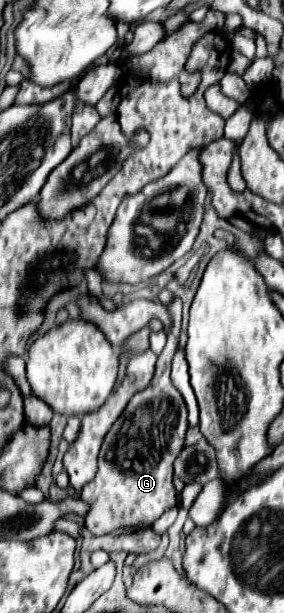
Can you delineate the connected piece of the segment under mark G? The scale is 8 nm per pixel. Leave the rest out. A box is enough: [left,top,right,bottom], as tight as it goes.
[80,296,188,534]

